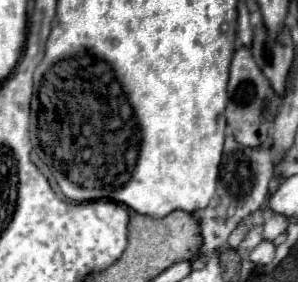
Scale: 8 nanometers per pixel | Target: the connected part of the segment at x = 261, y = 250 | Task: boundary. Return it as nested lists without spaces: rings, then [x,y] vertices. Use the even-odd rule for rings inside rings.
[[[262,240],[262,242],[250,252],[250,260],[252,260],[254,264],[264,266],[264,264],[268,264],[270,260],[273,260],[275,249],[274,244],[272,244],[270,240]]]

